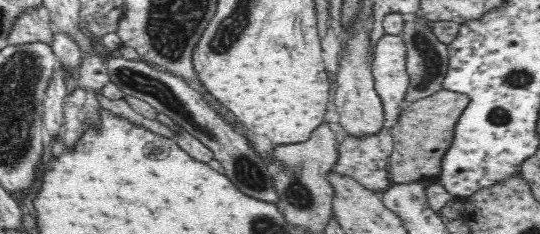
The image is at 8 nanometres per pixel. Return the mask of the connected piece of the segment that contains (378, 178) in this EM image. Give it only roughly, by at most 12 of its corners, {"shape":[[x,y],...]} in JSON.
{"shape":[[391,130],[348,135],[335,173],[384,193],[392,181]]}

